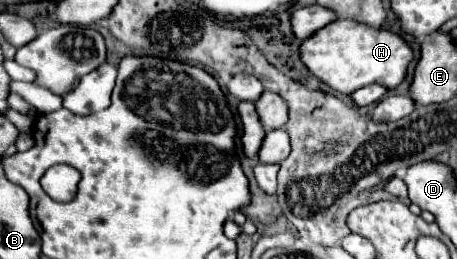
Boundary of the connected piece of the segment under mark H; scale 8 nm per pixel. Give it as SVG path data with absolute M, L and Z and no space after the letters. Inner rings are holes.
M335 20L301 44L301 58L313 76L337 92L351 94L367 84L385 84L389 90L397 88L405 80L413 48L397 32L373 28L357 20Z

